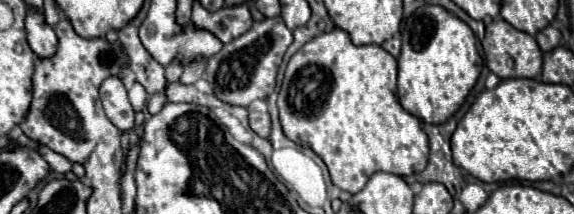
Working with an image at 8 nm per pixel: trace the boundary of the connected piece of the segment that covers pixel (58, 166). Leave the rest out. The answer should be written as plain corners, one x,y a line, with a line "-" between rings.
39,147
39,151
41,151
41,155
45,157
45,161
51,165
53,171
57,171
57,173
61,173
61,175
65,175
65,173
71,171
73,165
71,165
71,161
67,161
63,155
51,151
49,147

